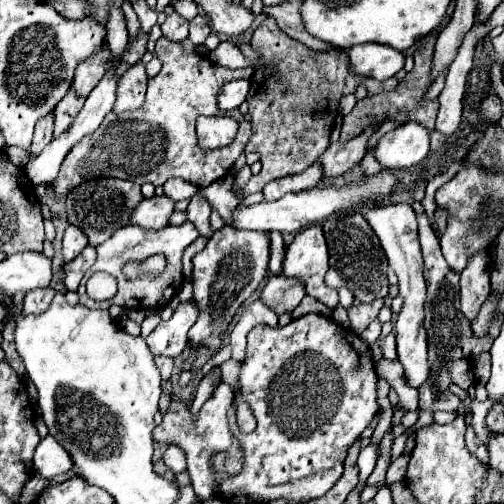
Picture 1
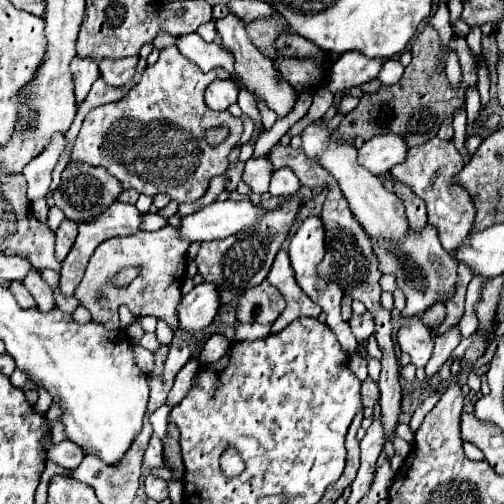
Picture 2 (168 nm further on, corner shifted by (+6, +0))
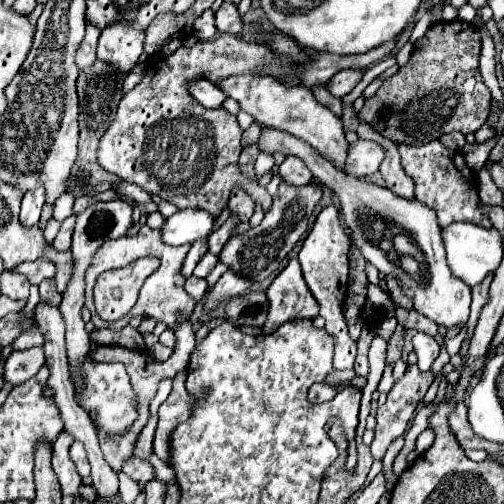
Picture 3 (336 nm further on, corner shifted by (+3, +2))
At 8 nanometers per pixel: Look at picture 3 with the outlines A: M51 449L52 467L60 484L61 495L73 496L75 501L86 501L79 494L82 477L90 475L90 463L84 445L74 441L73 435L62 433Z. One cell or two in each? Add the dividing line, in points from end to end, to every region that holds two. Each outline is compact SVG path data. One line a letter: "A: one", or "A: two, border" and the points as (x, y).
A: two, border (74, 441), (69, 447), (68, 453), (77, 473), (81, 477)

